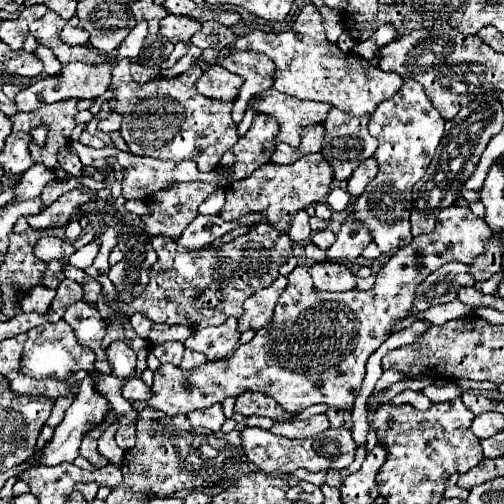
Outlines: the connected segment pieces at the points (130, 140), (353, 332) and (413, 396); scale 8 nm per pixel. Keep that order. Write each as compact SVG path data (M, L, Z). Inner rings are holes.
M129 58L111 60L113 72L111 72L111 88L115 88L115 98L109 102L111 110L123 116L121 122L121 136L129 146L131 154L137 156L151 156L151 158L173 158L173 160L197 160L197 168L201 172L209 172L215 168L215 162L221 160L221 156L239 140L237 126L231 120L231 108L233 104L223 104L217 100L211 100L197 92L193 72L183 72L175 78L155 78L147 84L137 84L129 76Z
M451 206L439 212L437 226L431 234L421 234L419 238L413 238L411 246L397 250L389 258L389 262L379 270L377 282L371 290L321 292L313 288L313 280L307 272L307 266L297 266L287 276L287 288L277 300L273 322L269 326L259 330L251 342L239 346L237 354L231 356L231 360L207 362L189 372L183 372L173 364L161 364L159 370L155 370L152 385L154 395L151 396L149 404L165 414L177 416L193 410L203 410L207 406L213 406L215 402L223 402L227 396L239 396L251 390L251 392L263 392L267 396L273 396L289 412L301 412L313 404L327 404L333 408L351 410L353 400L361 390L367 358L383 344L383 338L389 336L389 330L395 324L395 320L401 320L409 314L413 306L415 288L431 272L435 272L439 266L447 262L471 264L483 252L483 246L487 244L483 240L489 240L489 238L491 238L491 230L485 220L476 217L469 208Z
M405 390L403 394L397 394L391 404L395 406L403 406L403 404L411 404L417 410L429 410L431 408L431 400L423 394L423 392L413 392L413 390Z

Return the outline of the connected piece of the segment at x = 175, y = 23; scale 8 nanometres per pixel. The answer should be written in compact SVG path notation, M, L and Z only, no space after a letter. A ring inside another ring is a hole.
M167 14L167 16L161 20L161 30L159 30L159 32L161 32L169 42L177 44L177 42L189 42L191 36L193 36L195 32L199 32L199 28L201 28L201 24L195 22L195 20L191 20L191 18Z

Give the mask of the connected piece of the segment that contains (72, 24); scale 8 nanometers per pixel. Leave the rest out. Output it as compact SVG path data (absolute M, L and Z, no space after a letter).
M73 16L73 18L65 24L65 28L63 28L63 32L61 32L61 40L63 40L65 44L69 44L69 46L85 46L87 40L89 40L89 32L81 26L79 18Z

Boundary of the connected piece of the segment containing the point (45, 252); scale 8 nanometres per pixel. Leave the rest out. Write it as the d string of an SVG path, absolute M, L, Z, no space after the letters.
M41 238L35 246L35 256L43 262L51 262L57 258L69 258L71 256L71 244L59 238Z

